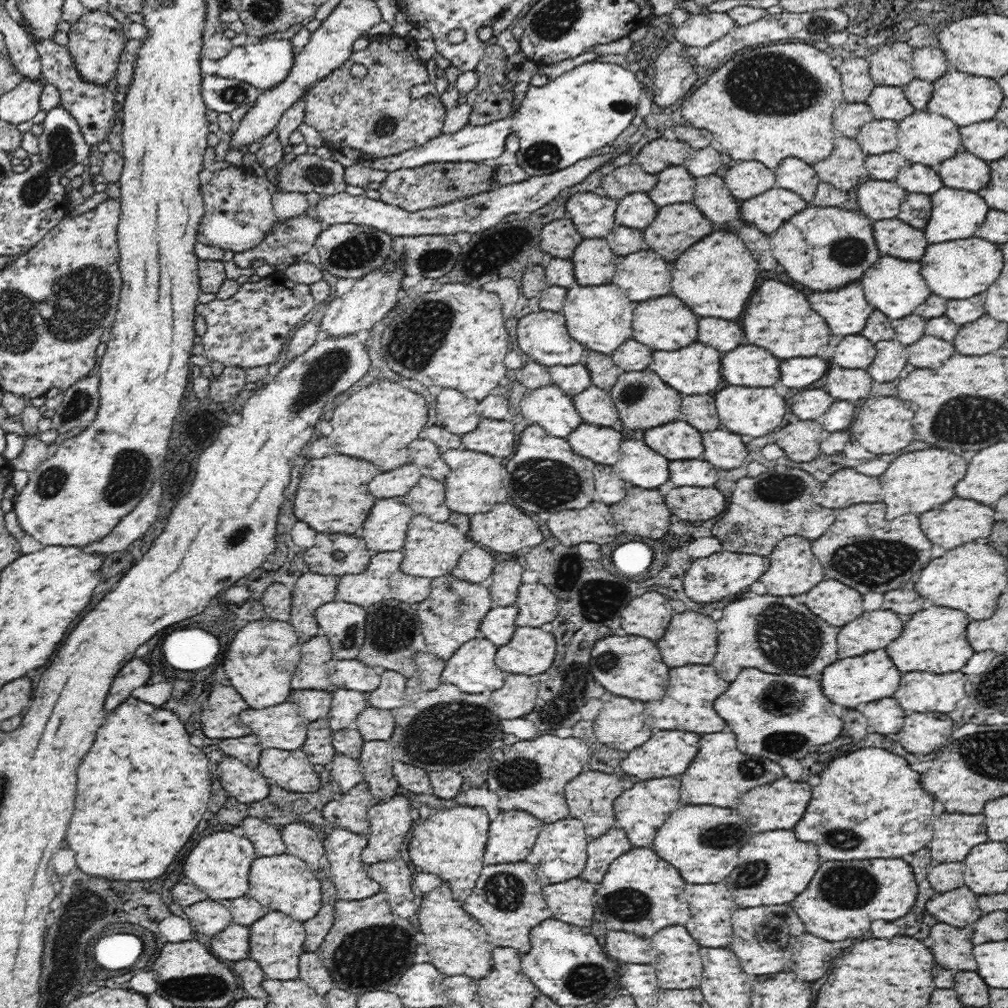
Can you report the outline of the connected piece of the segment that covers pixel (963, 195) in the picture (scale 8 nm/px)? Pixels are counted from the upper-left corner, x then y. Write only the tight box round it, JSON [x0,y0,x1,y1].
[923,186,990,244]

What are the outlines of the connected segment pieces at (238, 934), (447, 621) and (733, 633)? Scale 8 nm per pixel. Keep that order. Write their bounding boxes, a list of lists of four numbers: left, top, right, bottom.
[[210,924,250,962],[414,573,493,661],[712,592,839,682]]

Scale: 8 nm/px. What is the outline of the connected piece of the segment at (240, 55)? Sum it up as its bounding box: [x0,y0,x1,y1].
[200,40,296,91]

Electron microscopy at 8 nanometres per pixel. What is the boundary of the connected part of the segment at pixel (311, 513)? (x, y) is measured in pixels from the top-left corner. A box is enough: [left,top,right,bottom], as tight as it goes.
[293,454,380,535]

